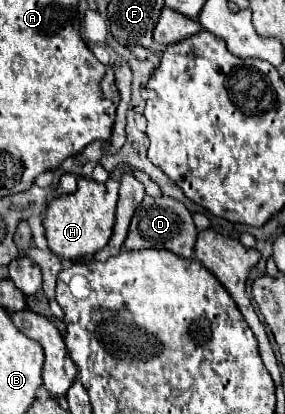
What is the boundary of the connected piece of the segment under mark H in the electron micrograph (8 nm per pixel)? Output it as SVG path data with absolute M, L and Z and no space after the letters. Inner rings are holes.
M89 177L77 179L77 191L69 195L61 195L53 199L45 211L45 235L49 241L49 249L67 261L77 261L89 253L97 253L109 243L115 223L115 207L117 207L117 191L119 181L109 179L107 183L97 183Z

